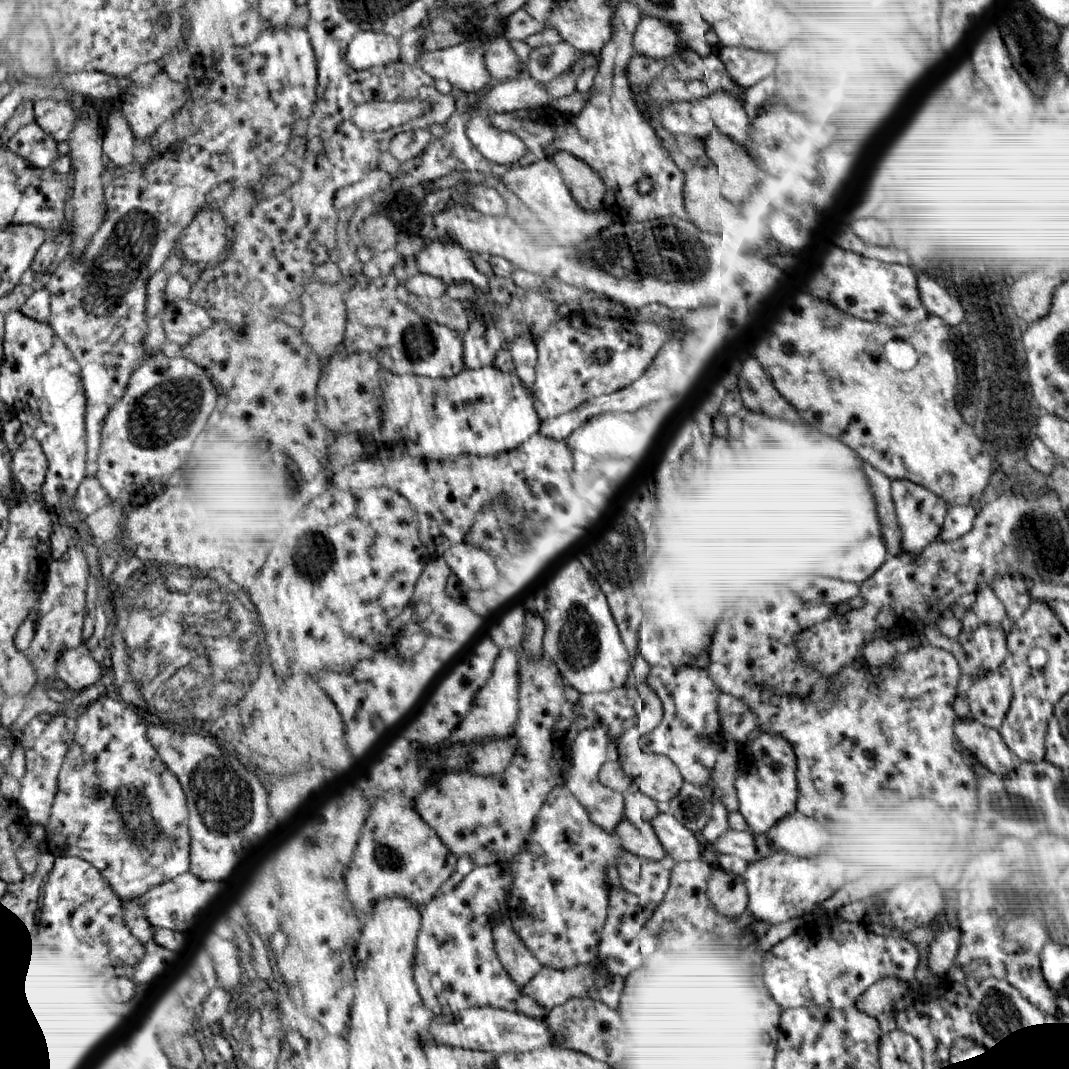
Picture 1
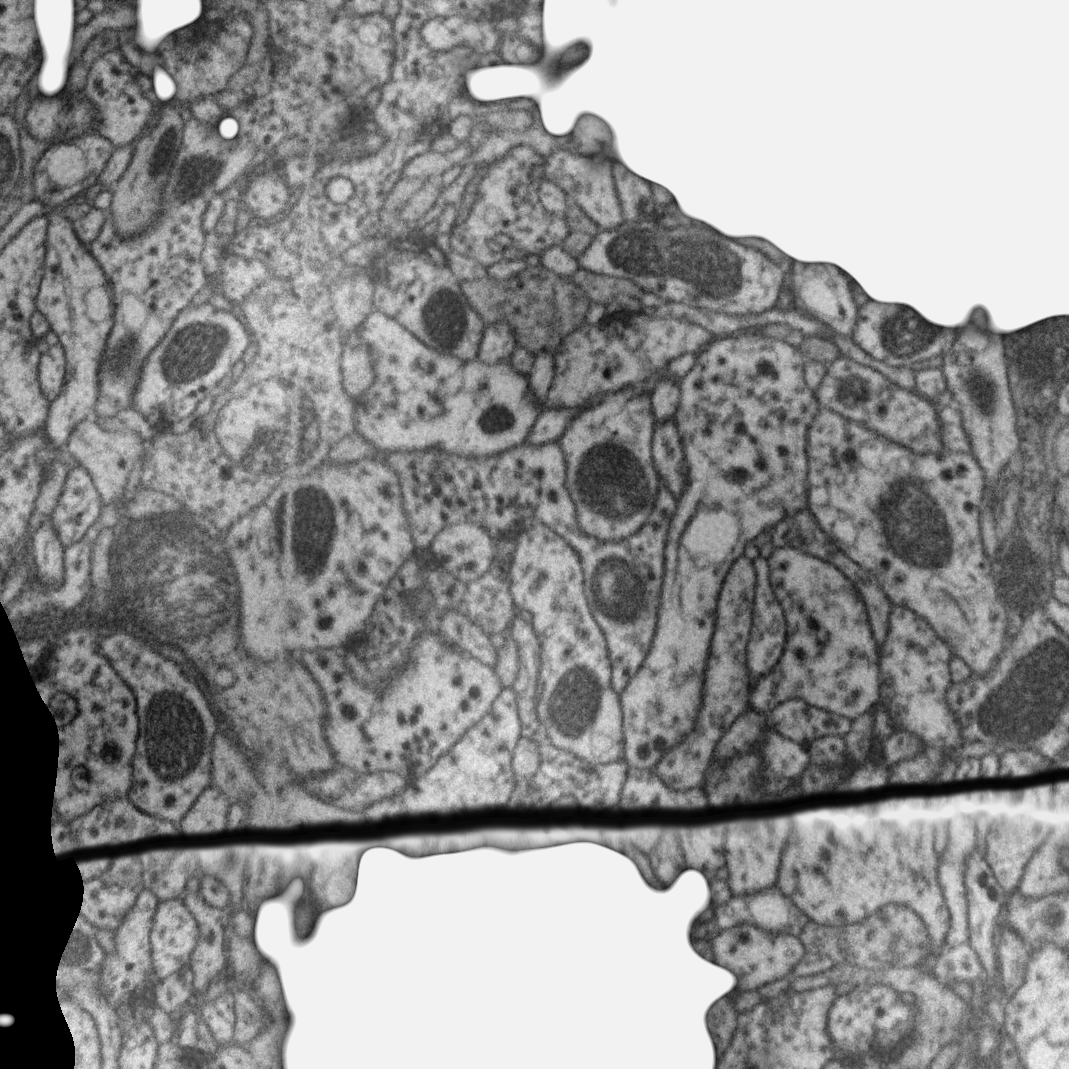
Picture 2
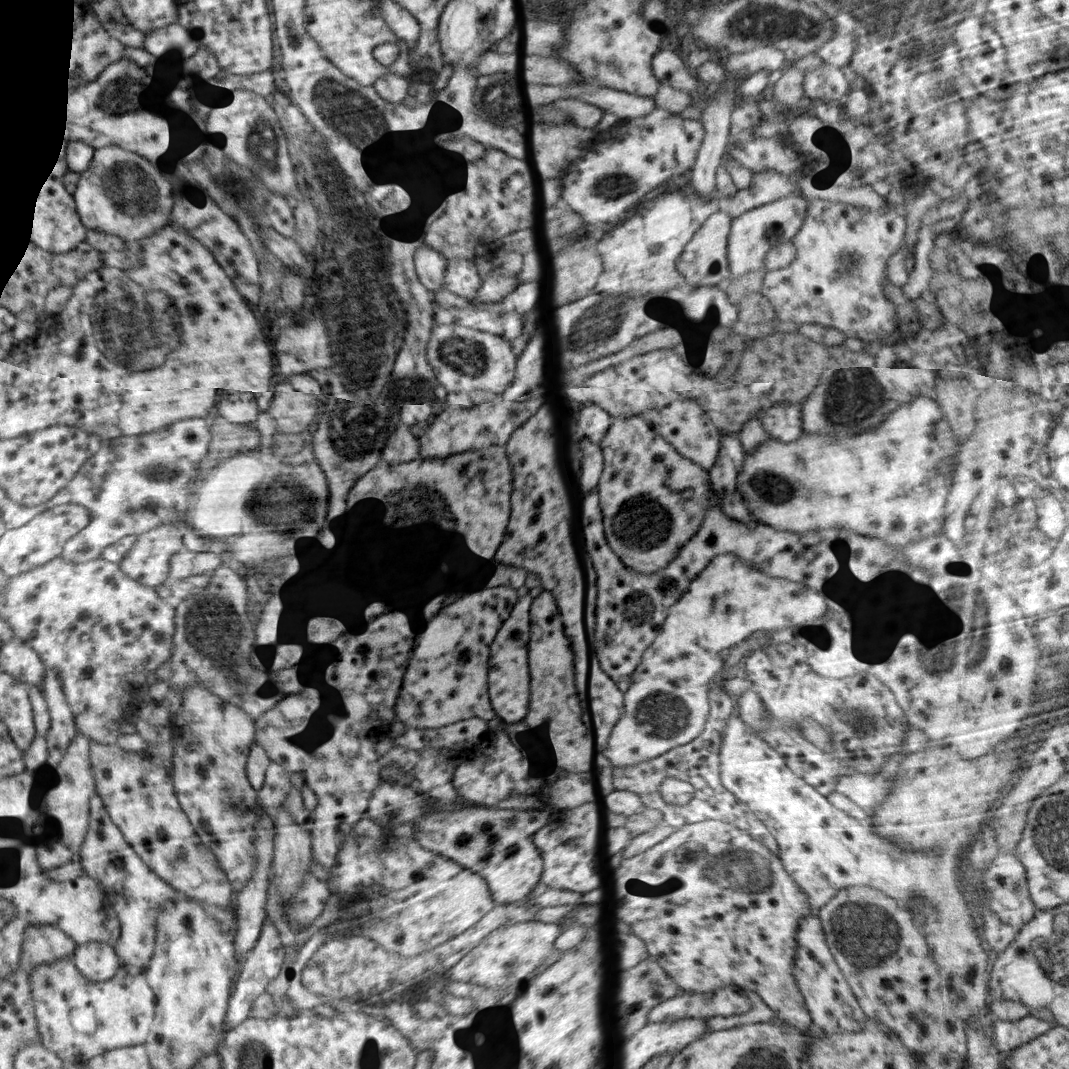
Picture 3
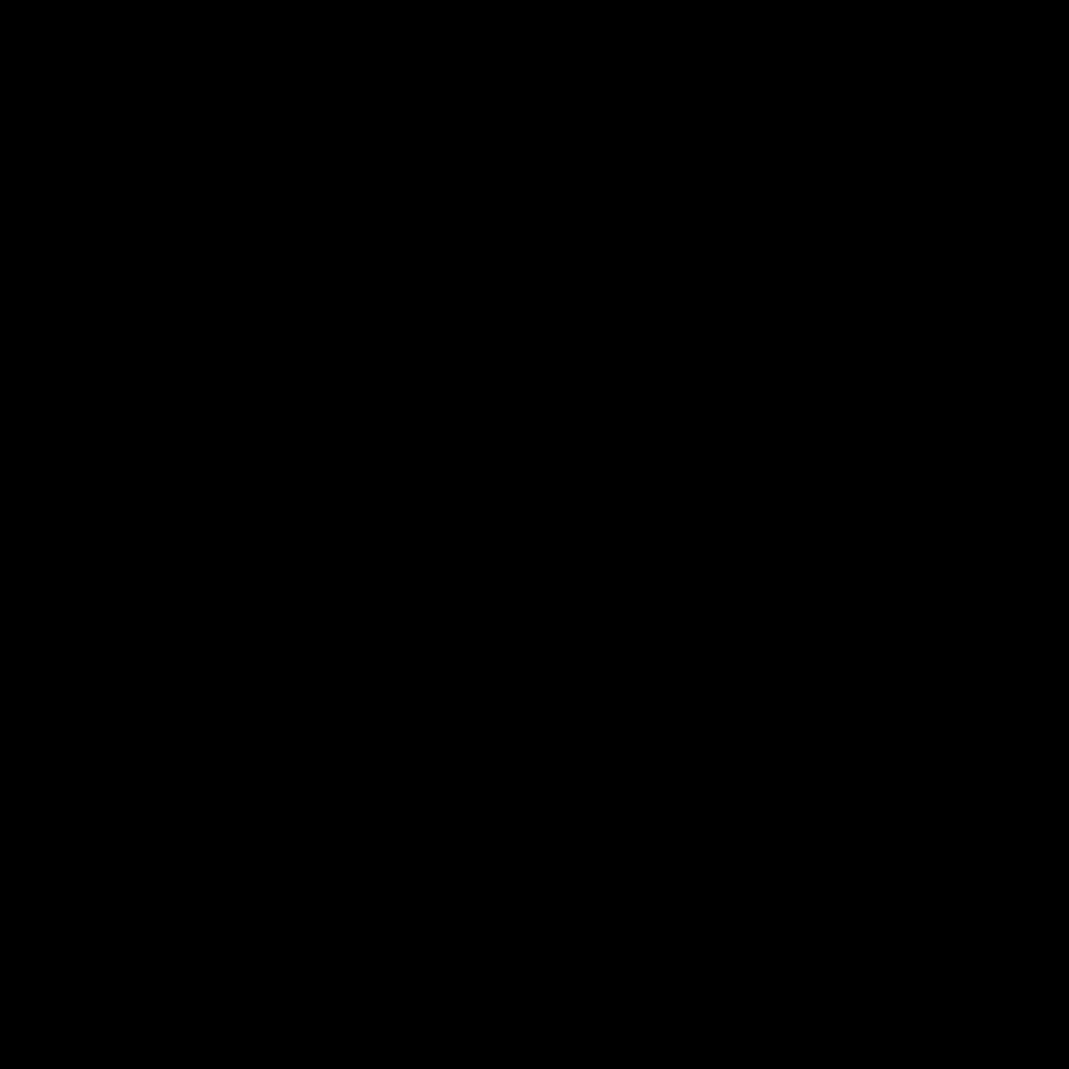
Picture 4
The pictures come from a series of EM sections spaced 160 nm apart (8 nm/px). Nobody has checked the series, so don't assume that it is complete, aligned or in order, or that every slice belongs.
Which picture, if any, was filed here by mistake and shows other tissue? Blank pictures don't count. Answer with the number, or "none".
none

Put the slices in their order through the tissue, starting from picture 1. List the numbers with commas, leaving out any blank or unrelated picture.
1, 2, 3

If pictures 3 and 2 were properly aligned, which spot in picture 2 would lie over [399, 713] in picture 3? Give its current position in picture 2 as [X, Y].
[862, 698]

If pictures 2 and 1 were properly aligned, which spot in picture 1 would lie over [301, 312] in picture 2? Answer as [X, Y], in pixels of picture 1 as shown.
[263, 358]

